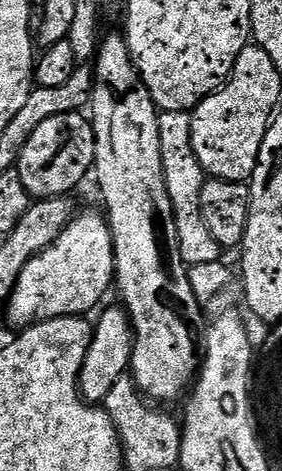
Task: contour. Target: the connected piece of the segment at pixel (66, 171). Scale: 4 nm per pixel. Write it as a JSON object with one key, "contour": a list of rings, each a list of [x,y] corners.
{"contour":[[[82,111],[45,118],[25,142],[17,171],[25,190],[33,198],[67,196],[92,171],[95,163],[95,129]]]}

